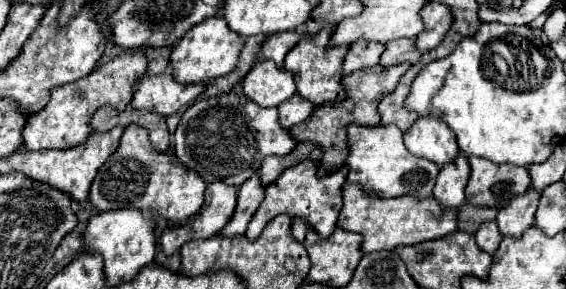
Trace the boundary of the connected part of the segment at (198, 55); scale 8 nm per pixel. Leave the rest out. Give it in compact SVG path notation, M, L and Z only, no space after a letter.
M219 16L207 18L207 22L193 26L173 46L173 54L171 54L173 74L183 84L197 84L197 82L207 84L211 78L229 74L237 66L243 44L245 44L243 38L239 38L237 34L231 34L231 30L227 30L227 22L223 22L223 18L219 18Z

